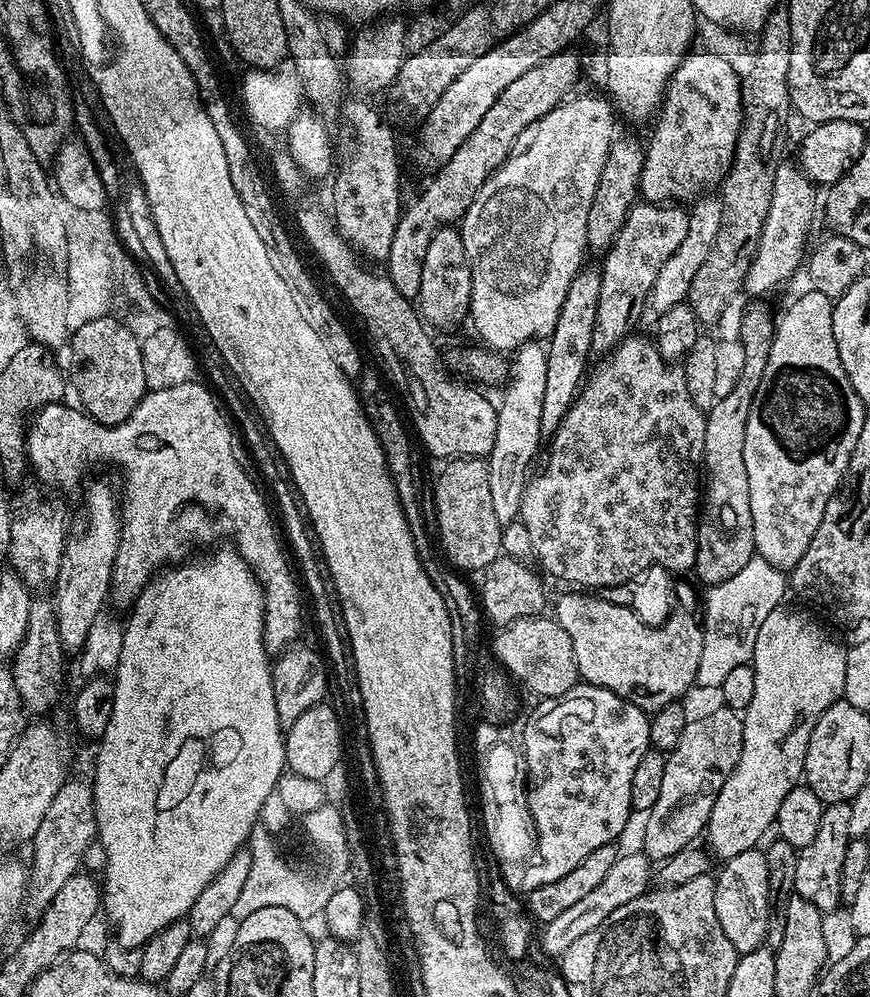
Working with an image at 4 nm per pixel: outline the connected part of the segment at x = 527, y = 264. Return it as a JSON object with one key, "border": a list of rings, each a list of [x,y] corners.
{"border":[[[573,95],[536,121],[532,141],[525,146],[524,152],[517,151],[509,156],[508,161],[492,173],[459,221],[462,246],[472,266],[470,321],[477,334],[484,340],[492,340],[491,347],[501,353],[511,353],[537,338],[551,336],[566,290],[570,290],[570,282],[574,282],[585,263],[590,202],[594,202],[602,166],[606,166],[608,151],[618,132],[614,105],[611,99],[601,96]]]}

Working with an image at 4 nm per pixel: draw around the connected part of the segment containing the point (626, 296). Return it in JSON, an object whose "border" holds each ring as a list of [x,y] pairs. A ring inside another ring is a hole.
{"border":[[[637,202],[633,204],[632,209],[626,214],[626,222],[622,222],[622,230],[618,230],[618,238],[614,238],[614,242],[610,245],[607,252],[603,253],[602,267],[600,268],[600,293],[598,294],[598,314],[594,322],[594,338],[592,339],[592,351],[596,354],[608,354],[612,349],[633,331],[632,328],[637,323],[641,323],[644,314],[644,303],[650,294],[650,286],[654,286],[654,278],[658,278],[658,270],[662,270],[666,258],[670,258],[670,254],[674,254],[674,250],[678,250],[678,246],[682,246],[682,238],[686,238],[686,230],[688,229],[688,212],[685,209],[680,209],[680,206],[669,206],[667,203],[652,204],[645,202]]]}

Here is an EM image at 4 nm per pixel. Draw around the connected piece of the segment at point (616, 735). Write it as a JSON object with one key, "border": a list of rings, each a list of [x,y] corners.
{"border":[[[580,682],[565,696],[548,698],[541,704],[544,705],[533,716],[527,717],[525,730],[525,766],[532,764],[527,769],[528,806],[536,827],[535,855],[538,857],[524,875],[525,893],[570,874],[570,870],[574,870],[582,858],[598,850],[598,846],[619,841],[628,816],[633,815],[630,782],[634,769],[642,754],[650,750],[649,713],[610,690]]]}

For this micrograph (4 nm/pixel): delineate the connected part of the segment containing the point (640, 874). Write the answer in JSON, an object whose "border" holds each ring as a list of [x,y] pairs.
{"border":[[[643,851],[628,852],[625,856],[624,853],[617,855],[614,867],[607,872],[606,878],[602,878],[602,883],[591,894],[586,894],[586,898],[581,898],[577,904],[569,906],[562,914],[558,914],[558,918],[554,918],[554,922],[543,925],[541,932],[544,933],[540,936],[541,946],[553,958],[563,956],[564,951],[570,946],[570,942],[574,942],[574,938],[582,938],[582,934],[590,934],[590,930],[602,926],[602,922],[606,918],[610,918],[610,914],[614,914],[614,910],[618,910],[618,906],[626,906],[626,902],[634,902],[634,898],[649,891],[648,879],[652,880],[653,876],[653,865]]]}

